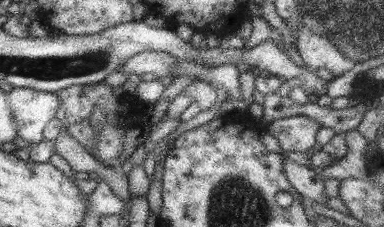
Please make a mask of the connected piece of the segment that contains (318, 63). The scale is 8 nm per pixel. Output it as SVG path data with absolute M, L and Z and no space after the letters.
M304 24L298 25L295 45L308 68L326 68L334 77L338 77L354 67L354 60L340 54L340 50L324 36L312 34Z

